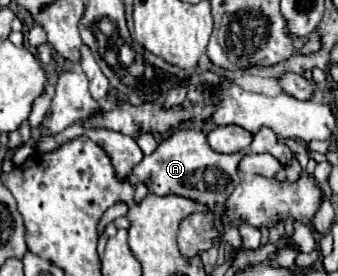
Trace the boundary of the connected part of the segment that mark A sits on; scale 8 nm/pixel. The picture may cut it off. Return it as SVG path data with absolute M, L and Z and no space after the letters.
M180 129L168 139L160 141L152 155L146 155L138 165L134 165L128 173L128 181L130 185L144 183L148 193L160 197L178 195L208 207L210 203L218 203L218 199L226 199L226 195L230 195L230 191L234 191L234 187L240 183L238 159L242 159L242 153L224 155L212 151L202 131Z

